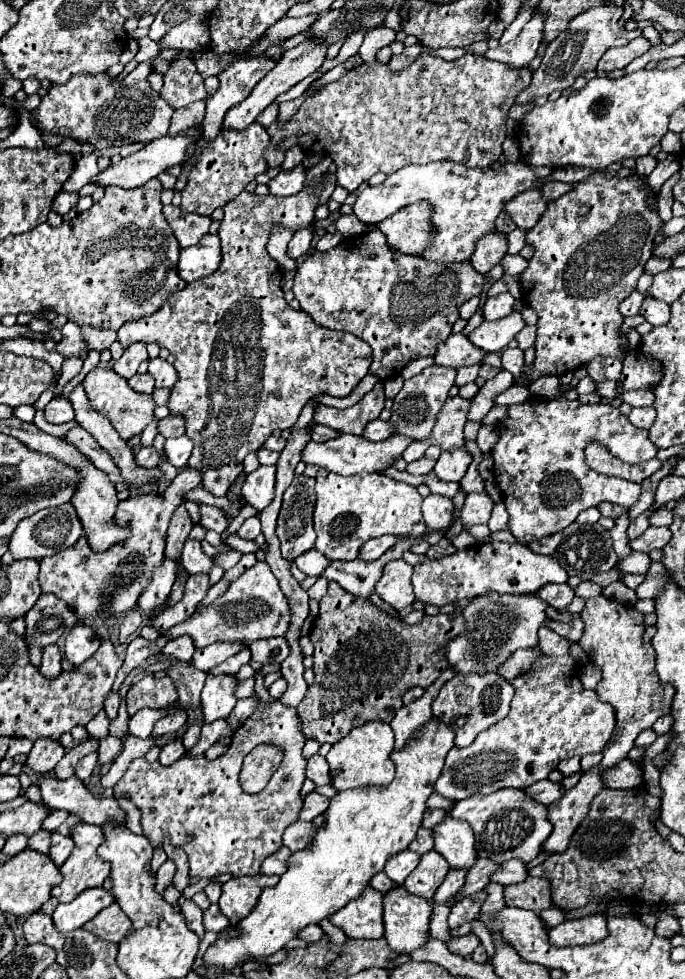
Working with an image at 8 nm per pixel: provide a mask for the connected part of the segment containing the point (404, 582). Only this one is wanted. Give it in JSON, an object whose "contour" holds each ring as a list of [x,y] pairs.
{"contour":[[[404,559],[390,561],[384,565],[382,577],[376,583],[376,593],[392,605],[396,611],[402,611],[414,603],[414,591],[412,591],[412,565],[408,565]]]}

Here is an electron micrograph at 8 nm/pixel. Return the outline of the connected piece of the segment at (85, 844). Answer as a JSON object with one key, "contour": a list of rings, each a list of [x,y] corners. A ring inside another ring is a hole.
{"contour":[[[80,823],[70,829],[70,835],[74,839],[74,849],[64,865],[60,865],[62,883],[52,889],[52,897],[62,903],[72,901],[84,889],[100,887],[108,877],[108,863],[96,855],[102,843],[102,829]]]}

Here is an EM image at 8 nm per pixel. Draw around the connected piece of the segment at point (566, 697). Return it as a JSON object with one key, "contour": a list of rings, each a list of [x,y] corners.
{"contour":[[[542,627],[540,649],[544,657],[534,663],[530,675],[510,681],[516,687],[512,713],[488,731],[482,731],[470,747],[454,747],[444,763],[442,775],[436,781],[436,791],[452,803],[476,793],[488,795],[504,787],[530,787],[536,781],[548,779],[560,761],[602,751],[612,737],[616,719],[608,703],[598,701],[594,690],[582,689],[580,669],[568,655],[568,639]]]}

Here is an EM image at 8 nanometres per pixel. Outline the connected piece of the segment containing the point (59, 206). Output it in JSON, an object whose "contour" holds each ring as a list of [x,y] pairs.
{"contour":[[[62,191],[62,193],[58,193],[58,197],[54,199],[52,209],[54,209],[56,213],[60,213],[60,215],[66,215],[70,209],[74,209],[74,207],[76,207],[78,199],[80,199],[80,195],[78,195],[78,193]]]}

